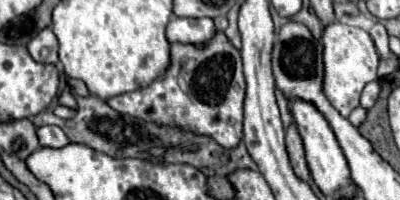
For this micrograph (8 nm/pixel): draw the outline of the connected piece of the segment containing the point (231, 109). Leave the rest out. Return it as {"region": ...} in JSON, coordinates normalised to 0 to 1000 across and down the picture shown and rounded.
{"region":[[[543,160],[518,230],[428,220],[423,350],[363,440],[278,490],[273,530],[303,570],[378,600],[388,620],[478,640],[493,670],[533,680],[558,740],[588,740],[608,690],[608,490],[613,390],[603,270],[558,160]]]}

